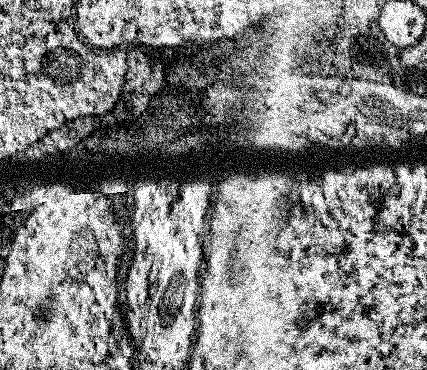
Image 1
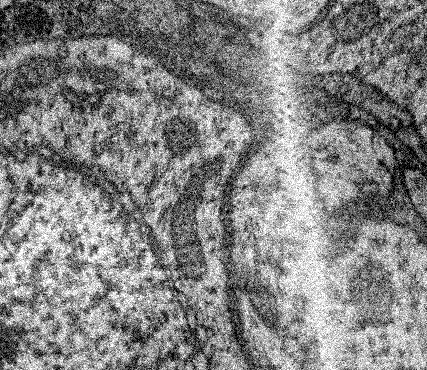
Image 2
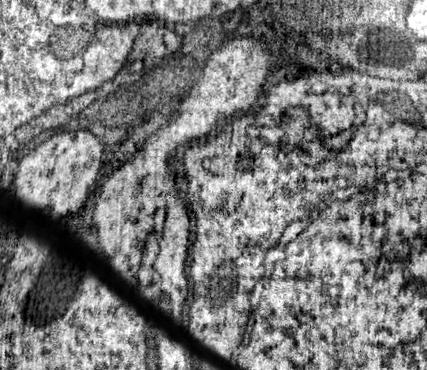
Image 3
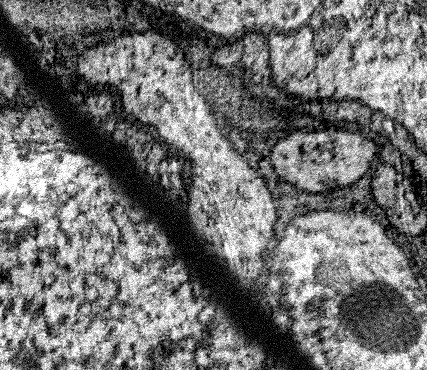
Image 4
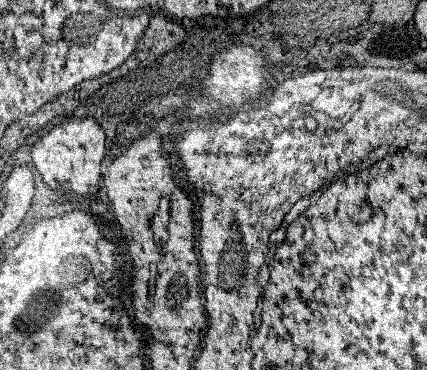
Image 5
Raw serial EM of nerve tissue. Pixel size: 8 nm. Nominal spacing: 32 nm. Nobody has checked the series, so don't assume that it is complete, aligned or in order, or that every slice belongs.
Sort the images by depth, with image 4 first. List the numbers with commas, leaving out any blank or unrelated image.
4, 3, 5, 1, 2

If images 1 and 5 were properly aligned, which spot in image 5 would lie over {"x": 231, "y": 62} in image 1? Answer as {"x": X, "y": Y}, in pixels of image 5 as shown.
{"x": 242, "y": 38}

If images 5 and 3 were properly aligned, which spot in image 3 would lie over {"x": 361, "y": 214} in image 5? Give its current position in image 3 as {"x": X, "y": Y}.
{"x": 362, "y": 228}

